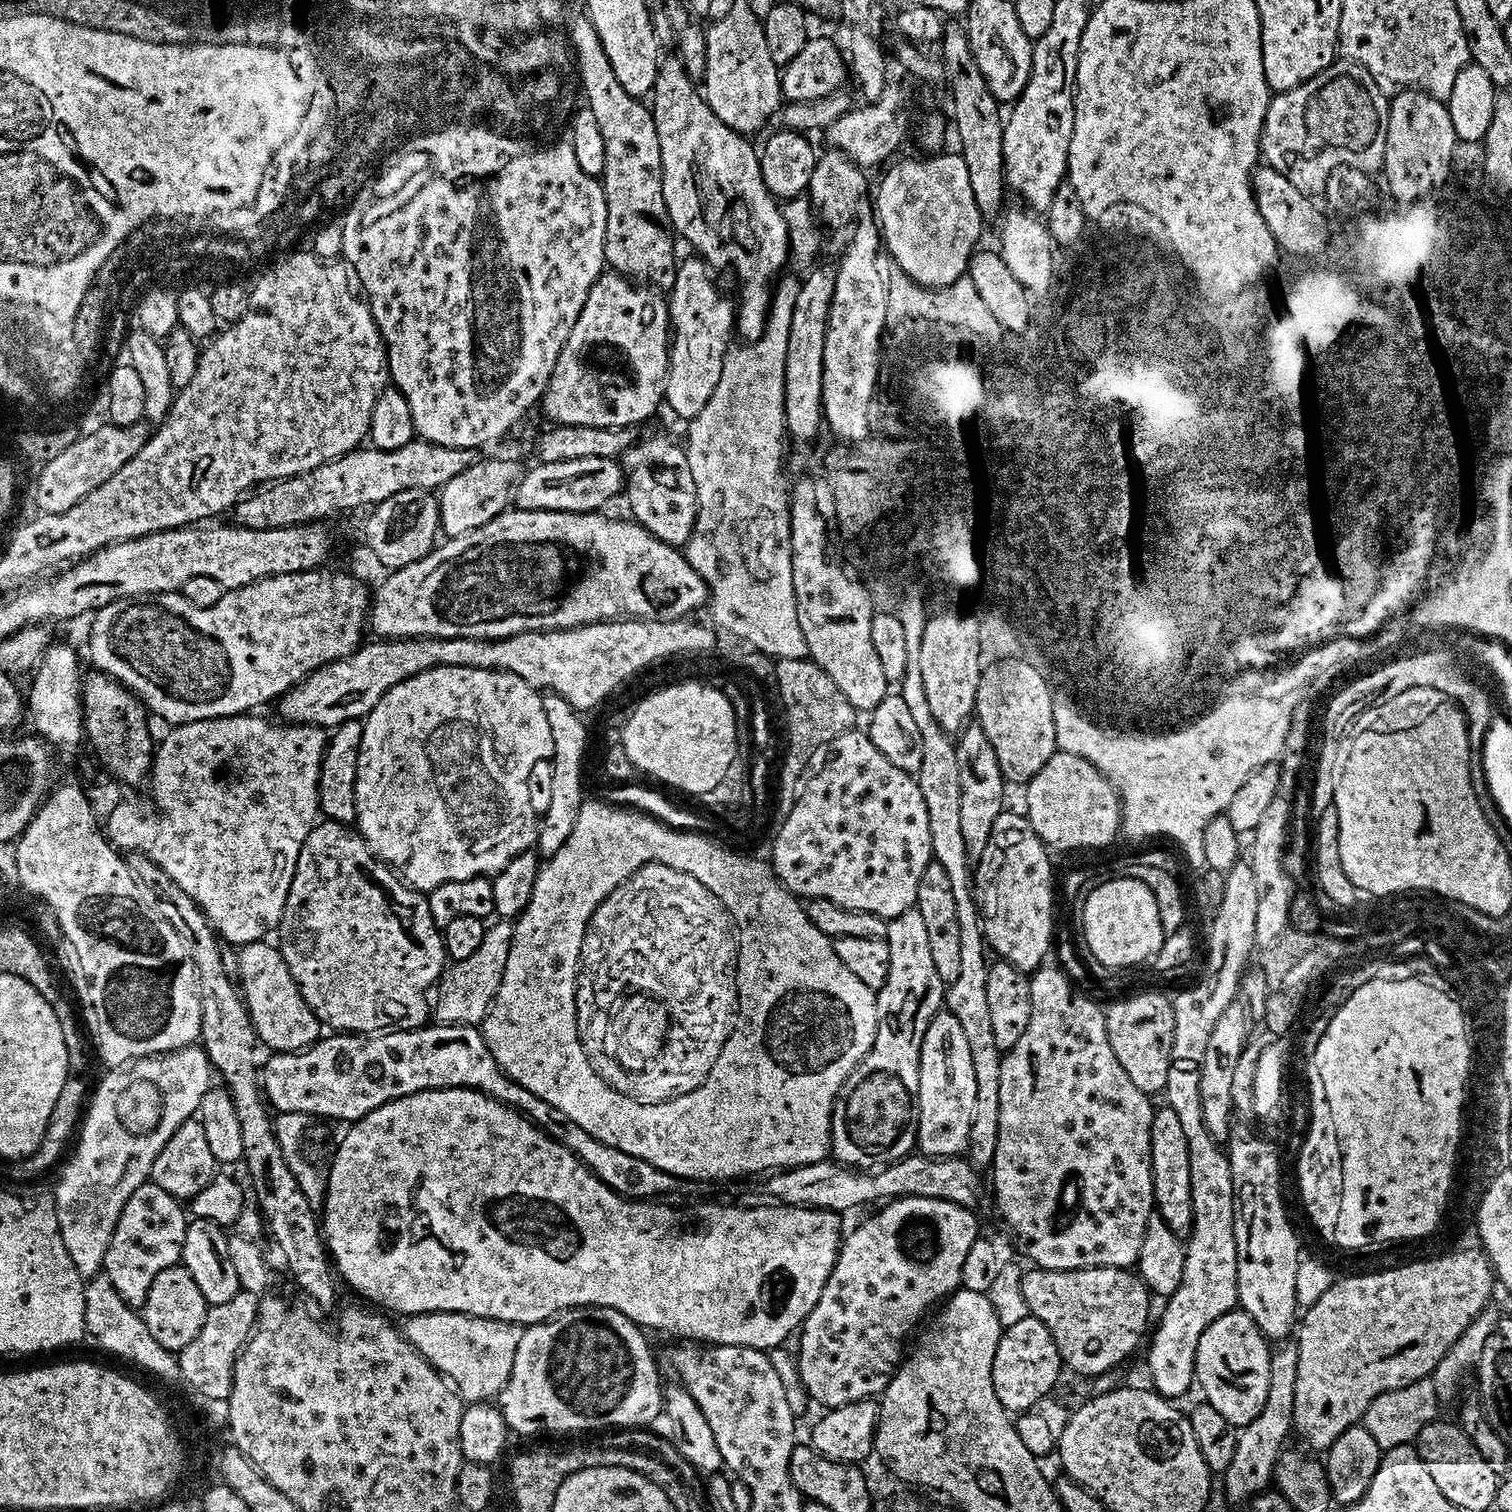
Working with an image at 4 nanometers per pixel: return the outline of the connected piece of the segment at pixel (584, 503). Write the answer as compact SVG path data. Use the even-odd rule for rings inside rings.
M574 458L566 462L533 463L528 473L521 475L514 485L516 508L529 508L531 512L567 514L593 512L603 509L607 500L621 495L626 484L626 472L619 459Z

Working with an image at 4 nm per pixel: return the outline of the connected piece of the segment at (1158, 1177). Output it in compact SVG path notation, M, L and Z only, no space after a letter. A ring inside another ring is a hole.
M1157 1107L1150 1130L1149 1157L1152 1161L1152 1198L1155 1211L1170 1226L1174 1235L1187 1237L1192 1230L1192 1194L1190 1192L1190 1158L1186 1134L1182 1134L1182 1122L1174 1110Z

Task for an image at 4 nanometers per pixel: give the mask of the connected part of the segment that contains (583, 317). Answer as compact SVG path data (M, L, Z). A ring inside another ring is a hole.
M601 274L594 286L590 286L586 306L582 306L582 314L578 314L578 322L574 322L574 330L570 330L558 354L548 389L542 397L542 409L552 419L553 425L599 428L640 426L643 420L655 414L659 404L665 403L669 351L670 325L665 297L647 287L637 286L619 274Z

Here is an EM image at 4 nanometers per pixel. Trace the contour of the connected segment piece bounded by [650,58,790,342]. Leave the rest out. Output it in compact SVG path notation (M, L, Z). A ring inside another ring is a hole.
M679 59L659 61L658 75L652 85L650 99L652 122L660 151L660 185L664 195L667 223L674 232L676 227L675 235L680 235L705 265L713 269L729 268L744 283L740 288L740 304L738 300L734 328L738 336L740 332L741 341L757 340L768 324L772 279L779 274L780 267L790 260L788 227L777 201L762 182L757 149L752 149L741 133L726 126L709 110L703 95L698 91L697 85L689 80ZM710 183L716 184L718 192L714 188L707 188Z

